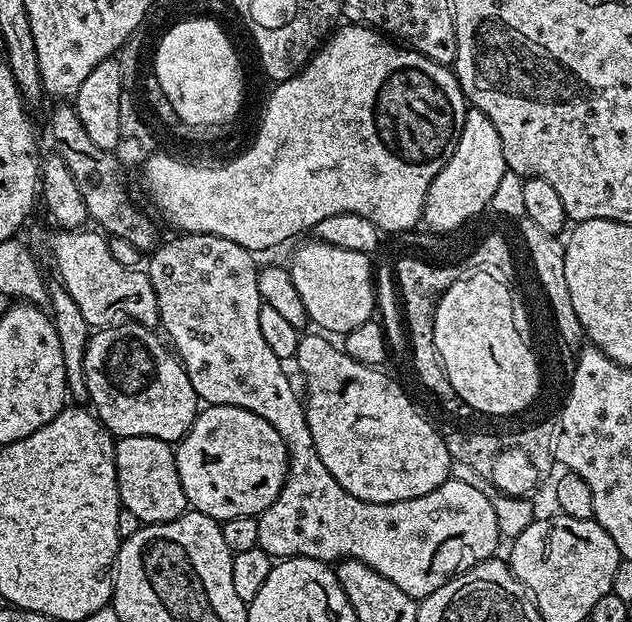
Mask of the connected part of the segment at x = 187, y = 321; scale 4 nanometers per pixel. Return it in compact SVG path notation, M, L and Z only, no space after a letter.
M181 232L173 237L177 238L171 239L170 242L162 241L148 255L147 273L151 284L155 288L160 329L167 335L172 349L177 357L181 359L181 364L191 380L191 388L195 388L197 397L202 403L211 406L234 406L235 408L243 408L247 412L255 412L255 416L263 416L263 420L267 420L267 424L271 424L271 428L275 428L275 432L279 432L279 436L283 436L283 444L289 453L289 471L285 477L283 488L279 492L277 499L257 518L257 523L259 524L257 545L268 552L270 558L274 560L314 558L326 564L336 564L346 558L354 558L363 564L367 564L367 568L375 568L375 572L379 572L379 576L387 576L387 580L391 580L391 584L396 584L397 587L403 588L403 592L407 592L407 596L420 600L427 597L431 592L443 588L443 584L447 584L465 570L470 570L472 566L477 565L479 562L486 562L488 558L492 558L498 553L497 545L503 542L503 535L495 516L494 499L492 497L488 498L479 487L472 486L471 483L464 482L461 478L450 477L443 484L439 484L439 488L427 492L427 496L415 496L411 500L399 500L398 502L364 502L359 500L359 496L351 496L351 492L347 492L339 485L335 480L335 476L331 476L331 472L327 472L327 464L323 464L323 460L319 460L319 452L315 452L315 440L311 440L311 428L307 424L305 403L302 395L298 391L296 394L293 391L292 384L289 383L289 374L285 371L286 363L279 356L275 356L275 352L271 352L271 347L263 340L263 332L259 332L259 308L263 303L259 292L259 280L257 279L259 262L253 259L256 257L247 248L235 244L235 240L227 240L223 236Z

